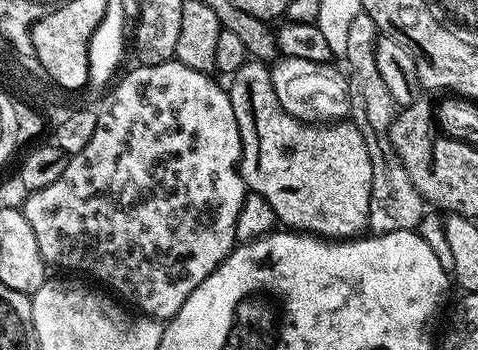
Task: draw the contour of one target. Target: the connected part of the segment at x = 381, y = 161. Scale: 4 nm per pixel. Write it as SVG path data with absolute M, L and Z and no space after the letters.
M373 120L360 121L359 127L371 154L371 206L368 231L373 234L391 234L395 230L417 230L427 213L427 205L415 190L399 154L389 137L389 124L376 124Z

